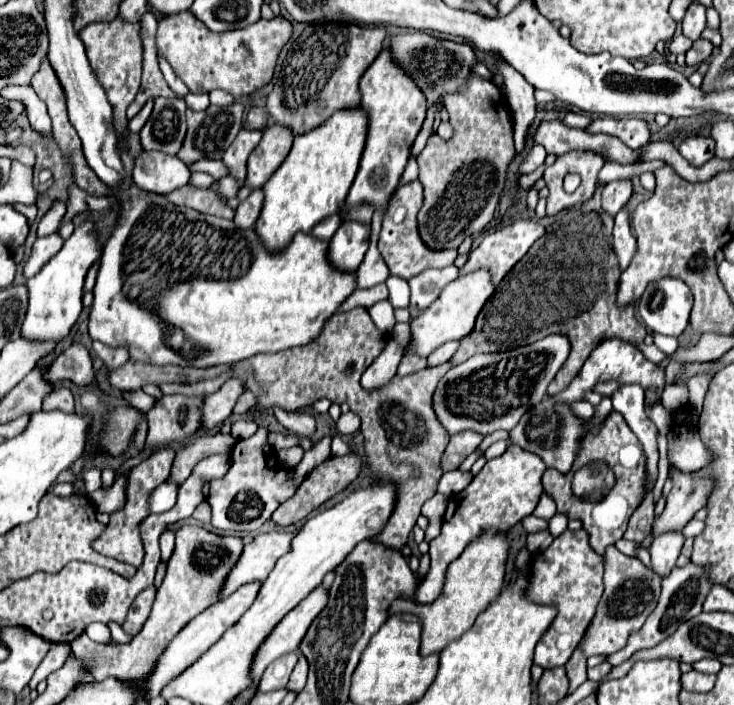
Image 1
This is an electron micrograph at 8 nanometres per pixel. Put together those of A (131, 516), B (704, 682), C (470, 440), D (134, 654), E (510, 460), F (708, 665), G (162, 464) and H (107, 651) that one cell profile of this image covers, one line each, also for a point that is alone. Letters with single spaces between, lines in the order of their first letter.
A G
B
C
D H
E
F

